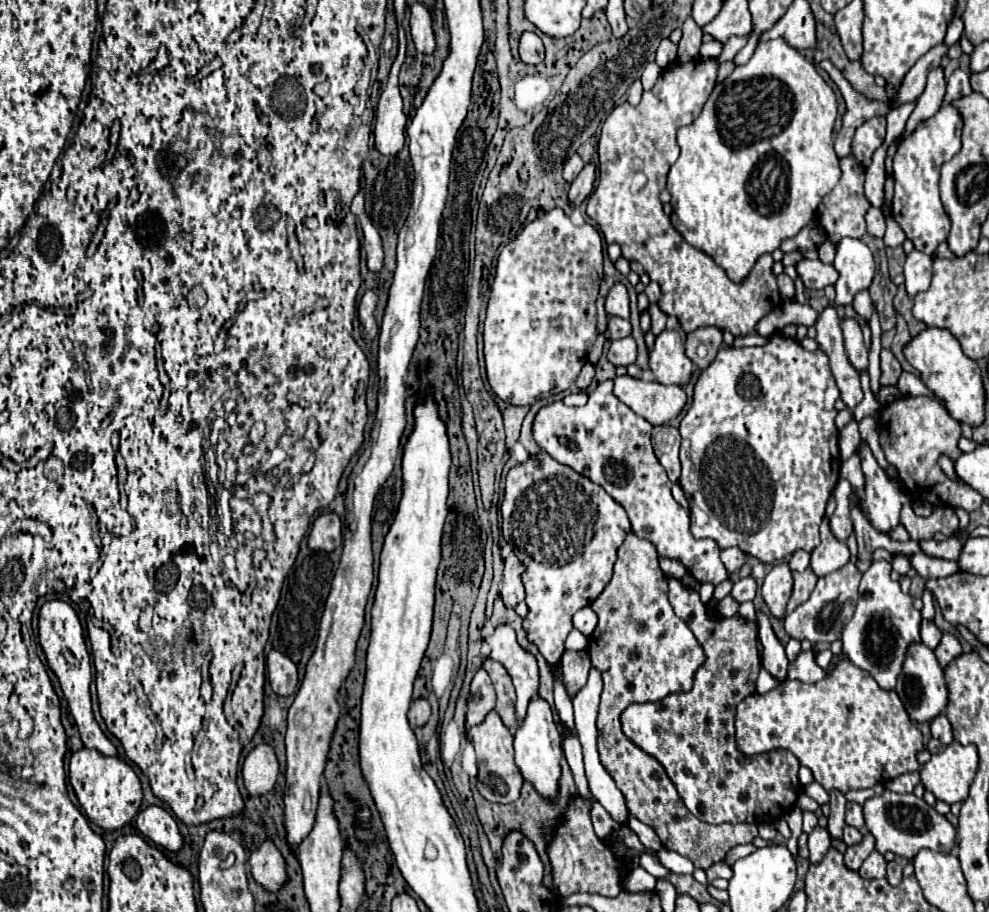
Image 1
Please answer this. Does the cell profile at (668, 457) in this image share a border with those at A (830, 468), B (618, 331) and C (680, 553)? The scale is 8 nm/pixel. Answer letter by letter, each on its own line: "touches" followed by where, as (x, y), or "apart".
A: touches (678, 454)
B: apart
C: touches (657, 457)

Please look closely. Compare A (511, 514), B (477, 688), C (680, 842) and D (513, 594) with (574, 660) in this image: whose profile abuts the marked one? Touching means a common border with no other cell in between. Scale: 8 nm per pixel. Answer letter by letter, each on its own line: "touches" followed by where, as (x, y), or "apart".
A: touches (561, 658)
B: apart
C: touches (589, 655)
D: apart

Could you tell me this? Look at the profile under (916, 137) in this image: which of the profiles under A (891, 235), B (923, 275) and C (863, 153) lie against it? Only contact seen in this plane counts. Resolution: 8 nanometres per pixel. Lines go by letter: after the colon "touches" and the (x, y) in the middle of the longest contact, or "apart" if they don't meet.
A: touches (900, 226)
B: touches (923, 252)
C: apart

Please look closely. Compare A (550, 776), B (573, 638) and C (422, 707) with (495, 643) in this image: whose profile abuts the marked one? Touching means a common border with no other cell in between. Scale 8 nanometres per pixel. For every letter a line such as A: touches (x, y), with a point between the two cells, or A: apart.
A: touches (527, 708)
B: apart
C: apart

